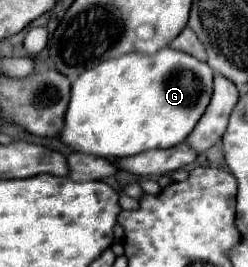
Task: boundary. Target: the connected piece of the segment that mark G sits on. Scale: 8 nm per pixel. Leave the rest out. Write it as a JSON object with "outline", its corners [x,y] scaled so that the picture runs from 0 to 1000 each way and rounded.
{"outline":[[[665,176],[617,206],[504,199],[319,281],[286,326],[286,378],[238,521],[302,573],[375,588],[536,588],[609,558],[681,558],[738,536],[778,491],[851,378],[851,348],[851,251],[738,191]]]}

